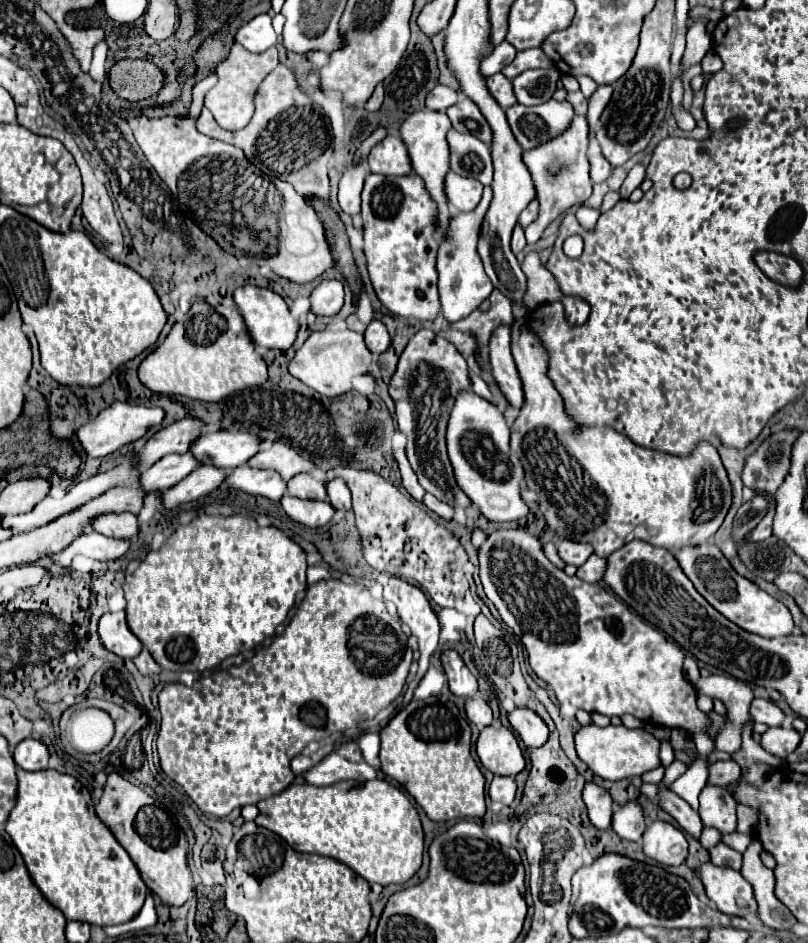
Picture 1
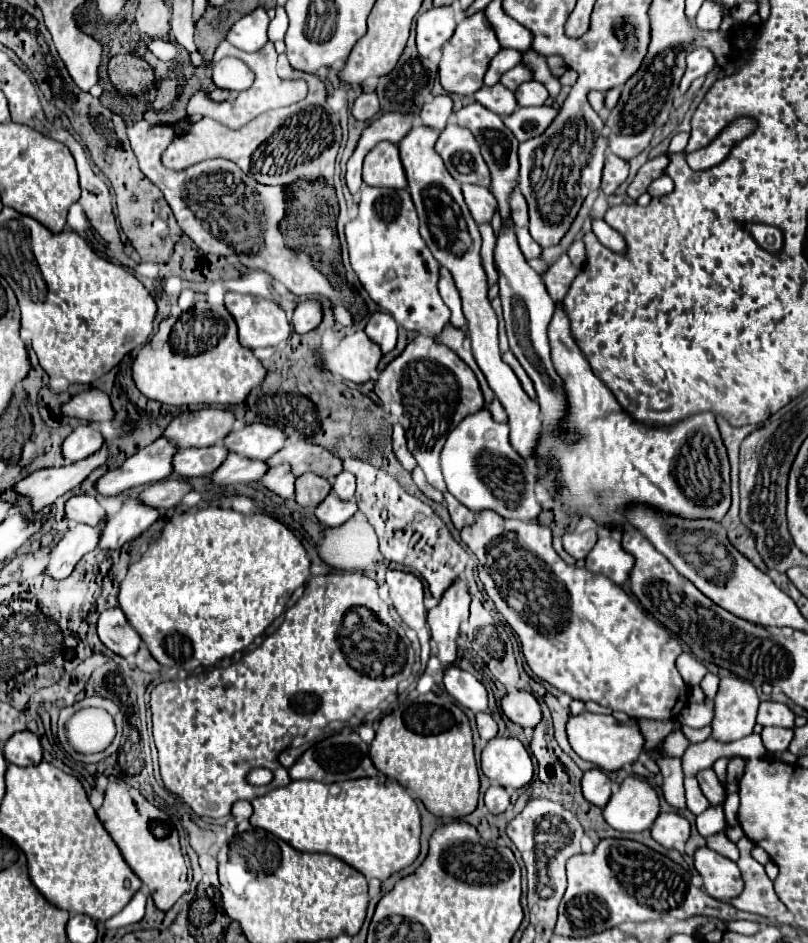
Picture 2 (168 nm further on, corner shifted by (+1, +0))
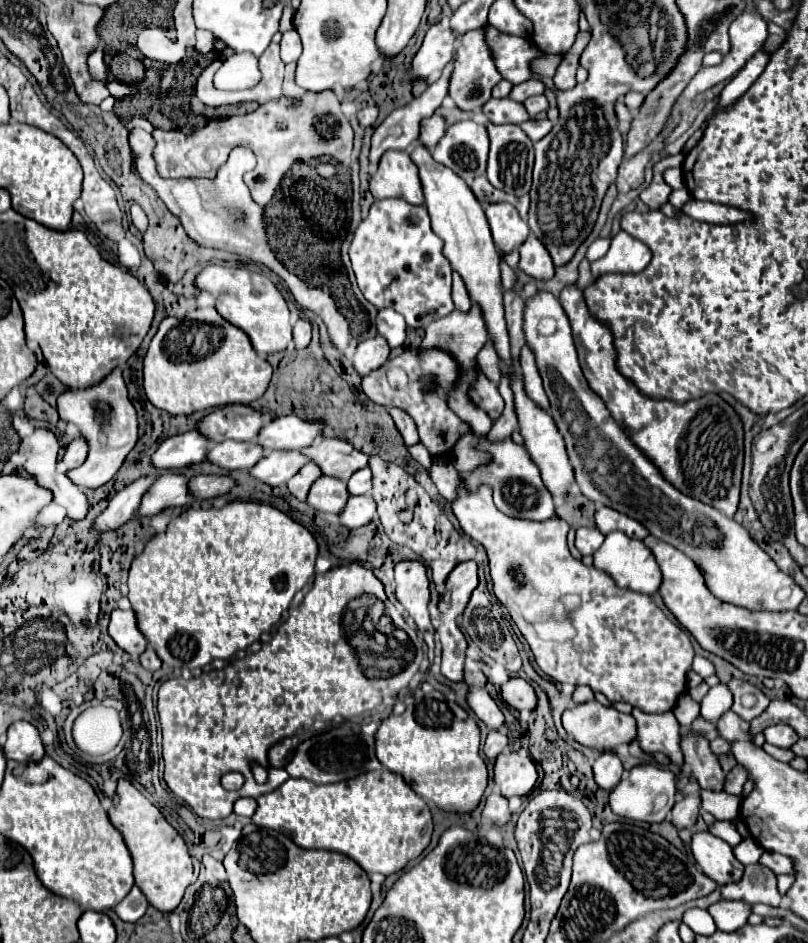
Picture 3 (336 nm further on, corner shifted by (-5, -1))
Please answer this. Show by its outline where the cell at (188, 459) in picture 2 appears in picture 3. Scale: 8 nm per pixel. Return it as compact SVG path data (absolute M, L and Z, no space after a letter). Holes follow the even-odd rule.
M227 440L221 444L215 444L207 460L213 464L219 464L225 470L237 470L237 468L253 468L261 458L265 450L257 442L235 442Z

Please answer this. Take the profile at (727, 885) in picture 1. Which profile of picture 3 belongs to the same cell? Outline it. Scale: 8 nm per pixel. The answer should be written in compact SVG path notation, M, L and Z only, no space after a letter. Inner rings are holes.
M711 832L693 834L691 854L699 868L719 886L743 876L743 864L733 856L733 848Z

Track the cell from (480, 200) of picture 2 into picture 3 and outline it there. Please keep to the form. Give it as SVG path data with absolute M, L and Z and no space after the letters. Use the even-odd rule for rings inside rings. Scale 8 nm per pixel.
M505 202L489 204L485 210L485 216L489 220L495 246L501 252L511 252L513 248L521 246L531 234L527 222L519 216L515 206L511 204L505 204Z

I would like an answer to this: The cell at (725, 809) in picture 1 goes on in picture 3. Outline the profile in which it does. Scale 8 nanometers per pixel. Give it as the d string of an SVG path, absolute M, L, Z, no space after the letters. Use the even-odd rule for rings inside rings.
M685 728L681 732L681 750L685 766L689 766L701 788L723 790L725 772L721 770L717 756L711 752L707 738L695 734L691 728Z

